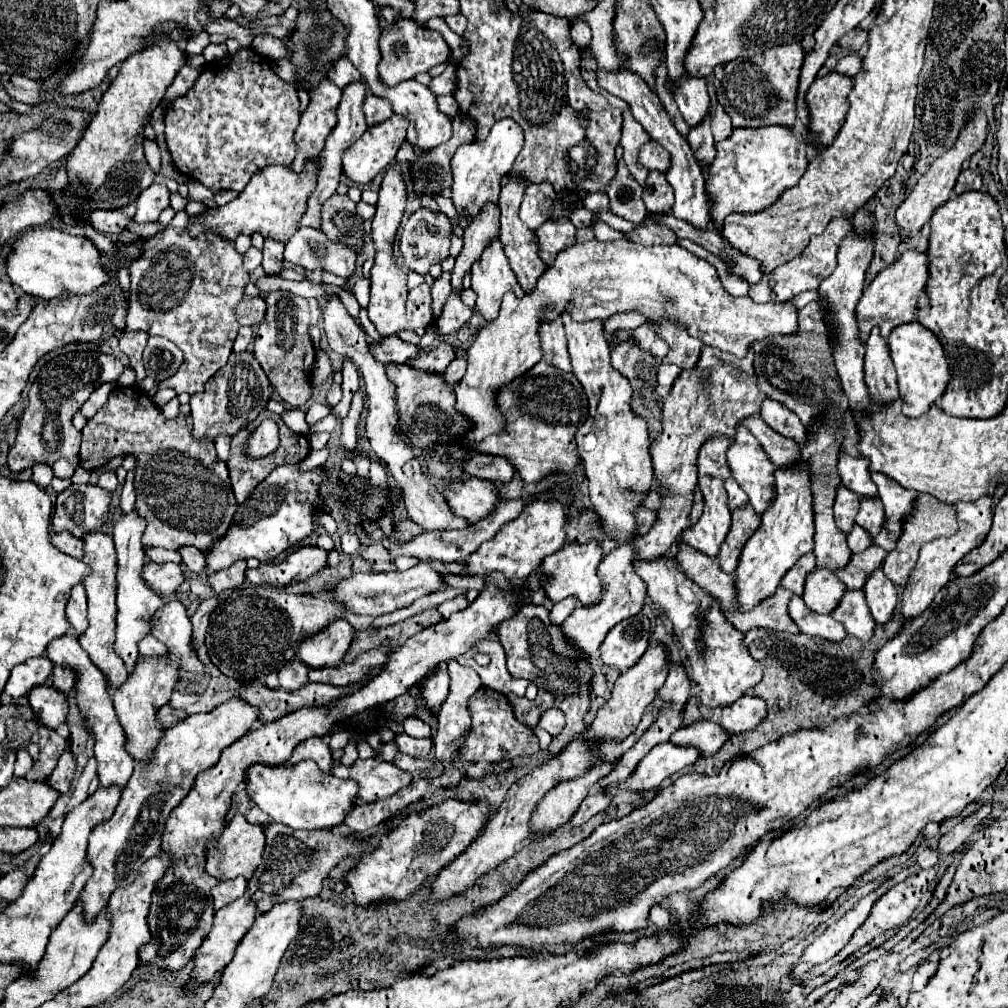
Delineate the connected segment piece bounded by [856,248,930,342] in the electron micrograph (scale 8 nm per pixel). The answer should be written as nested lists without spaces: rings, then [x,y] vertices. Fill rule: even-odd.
[[[908,248],[902,252],[902,256],[898,260],[894,260],[894,264],[890,264],[886,270],[882,270],[872,284],[864,290],[858,306],[856,306],[856,318],[860,324],[860,340],[868,340],[868,334],[874,326],[880,326],[880,334],[884,338],[890,336],[890,332],[906,322],[916,320],[916,312],[918,312],[918,300],[920,294],[926,290],[926,282],[928,282],[928,254],[926,252],[918,252],[914,248]]]

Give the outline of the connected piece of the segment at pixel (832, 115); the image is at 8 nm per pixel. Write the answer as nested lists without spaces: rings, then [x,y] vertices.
[[[830,72],[816,78],[806,94],[810,108],[810,128],[828,146],[844,124],[848,112],[848,92],[852,90],[852,78],[840,72]]]

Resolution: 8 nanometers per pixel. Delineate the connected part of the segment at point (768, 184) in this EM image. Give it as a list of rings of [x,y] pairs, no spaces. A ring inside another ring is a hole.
[[[734,128],[730,138],[716,144],[716,158],[706,176],[706,194],[712,200],[710,216],[716,230],[732,212],[760,212],[774,204],[786,188],[800,182],[806,166],[806,138],[800,128]]]

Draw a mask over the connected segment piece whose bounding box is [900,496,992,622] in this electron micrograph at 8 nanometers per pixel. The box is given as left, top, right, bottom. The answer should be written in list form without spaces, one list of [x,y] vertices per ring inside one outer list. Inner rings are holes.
[[[990,496],[980,498],[976,502],[956,502],[954,506],[956,506],[956,514],[958,514],[958,532],[950,538],[936,538],[932,542],[926,542],[920,548],[918,564],[910,572],[910,578],[904,586],[902,600],[900,600],[900,616],[904,618],[904,622],[910,622],[916,616],[920,616],[922,612],[926,612],[928,606],[932,604],[936,592],[940,592],[940,588],[944,588],[950,582],[954,566],[970,550],[978,548],[986,540],[986,534],[988,534],[990,524],[992,524],[992,500],[990,500]]]

